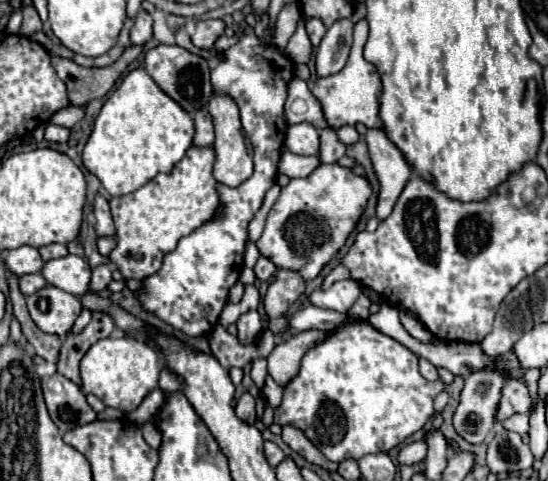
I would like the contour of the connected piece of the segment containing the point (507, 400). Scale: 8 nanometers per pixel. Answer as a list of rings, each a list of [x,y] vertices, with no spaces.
[[[507,380],[497,410],[497,422],[503,422],[511,414],[529,412],[529,410],[531,410],[531,394],[527,384],[523,380]]]

